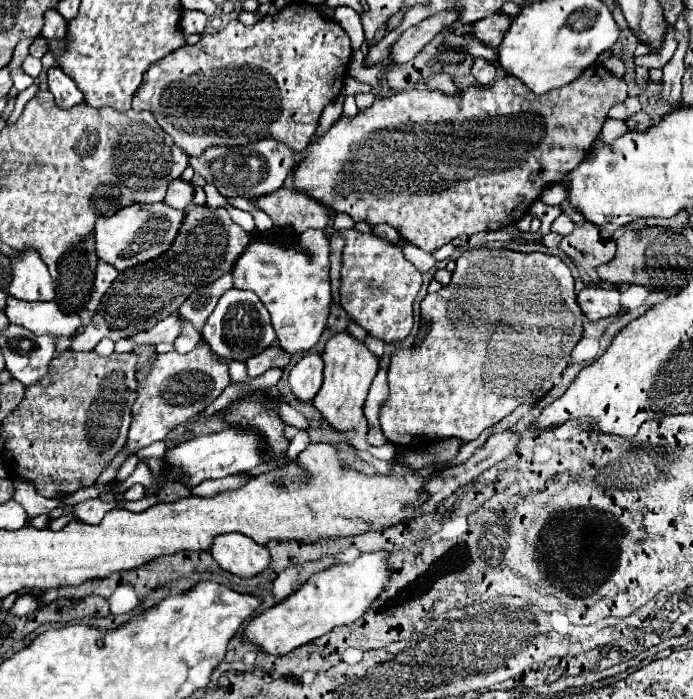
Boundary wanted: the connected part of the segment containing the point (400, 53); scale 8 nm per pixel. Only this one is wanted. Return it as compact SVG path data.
M444 10L438 12L426 20L422 20L416 26L410 26L402 32L402 36L392 44L390 60L394 64L406 64L408 60L416 58L416 54L442 30L446 30L454 20L458 18L456 10Z

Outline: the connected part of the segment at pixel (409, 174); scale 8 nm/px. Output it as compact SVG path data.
M590 66L578 80L574 80L574 82L570 82L570 84L566 84L566 86L554 90L554 92L546 92L542 96L536 96L534 92L530 92L530 88L526 88L514 76L502 76L490 88L460 90L458 96L446 96L446 94L436 92L436 90L420 90L420 88L408 90L408 92L398 92L394 96L374 100L374 104L370 108L360 110L354 118L346 118L346 116L338 118L330 126L328 132L324 132L322 136L314 136L314 140L306 148L306 152L300 154L298 168L294 168L294 176L290 176L286 186L290 186L292 190L298 190L298 192L310 196L312 200L318 200L320 204L328 206L334 212L348 214L354 222L366 222L370 226L388 224L400 234L400 238L404 238L406 242L414 244L418 248L422 248L424 252L434 252L434 250L442 248L444 244L452 242L454 238L458 238L462 234L476 234L476 232L484 232L484 230L500 230L500 228L504 228L508 224L518 222L528 212L528 208L530 208L530 215L542 220L542 232L550 232L550 224L562 214L562 208L560 208L560 204L558 206L542 204L542 201L540 199L536 200L536 198L542 194L542 190L548 184L560 182L566 172L572 172L576 168L576 164L580 164L584 160L584 156L592 148L596 136L600 134L602 124L608 118L608 110L612 106L624 102L626 96L628 96L626 82L622 78L616 78L614 74L610 74L602 66L600 68L598 66Z

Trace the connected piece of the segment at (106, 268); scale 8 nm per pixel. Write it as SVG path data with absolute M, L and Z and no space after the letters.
M100 260L100 262L98 262L98 268L96 268L96 282L94 282L96 292L106 294L106 290L110 288L110 284L112 284L116 278L118 278L118 270Z

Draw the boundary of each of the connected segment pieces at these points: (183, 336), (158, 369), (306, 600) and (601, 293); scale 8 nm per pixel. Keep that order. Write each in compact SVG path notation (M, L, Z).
M184 320L182 332L180 332L178 340L174 342L174 348L176 348L176 350L180 350L180 348L194 348L200 340L202 340L200 332L198 332L198 330L188 322L188 320Z
M200 342L188 354L180 354L176 350L158 354L146 380L138 382L128 440L118 456L128 458L132 452L156 440L166 440L170 430L174 430L178 424L184 424L188 418L198 416L208 404L212 404L222 394L222 390L228 384L230 384L230 376L226 364L212 354L206 342Z
M378 550L372 554L360 554L350 564L332 566L320 574L314 574L286 600L252 618L242 632L242 640L258 646L266 654L284 656L296 650L298 646L328 634L336 626L344 626L362 618L362 614L370 608L370 604L388 584L390 578L388 558L390 558L388 552Z
M584 288L578 294L578 304L590 322L614 316L620 312L620 292L606 288Z

